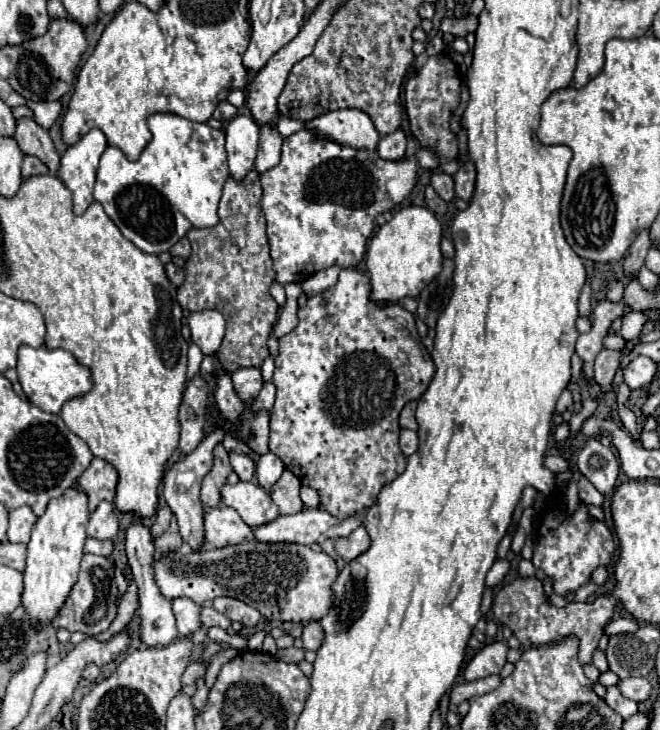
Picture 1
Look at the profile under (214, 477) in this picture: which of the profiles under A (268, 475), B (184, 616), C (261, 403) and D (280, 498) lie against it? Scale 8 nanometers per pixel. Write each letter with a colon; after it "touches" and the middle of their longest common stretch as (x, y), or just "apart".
A: apart
B: apart
C: apart
D: apart

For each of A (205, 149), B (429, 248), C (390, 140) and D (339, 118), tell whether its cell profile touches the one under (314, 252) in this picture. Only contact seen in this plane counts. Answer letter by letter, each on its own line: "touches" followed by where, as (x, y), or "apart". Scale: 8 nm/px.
A: apart
B: touches (368, 243)
C: touches (388, 160)
D: touches (342, 143)

